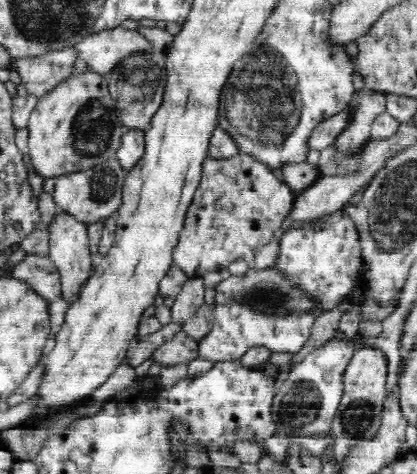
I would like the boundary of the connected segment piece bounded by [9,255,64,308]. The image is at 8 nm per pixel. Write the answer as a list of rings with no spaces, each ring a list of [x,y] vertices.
[[[26,255],[11,269],[9,276],[30,287],[44,299],[48,308],[56,300],[64,298],[60,272],[50,258]]]

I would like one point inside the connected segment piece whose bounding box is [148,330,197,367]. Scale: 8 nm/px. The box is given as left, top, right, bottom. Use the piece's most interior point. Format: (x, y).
(181, 348)

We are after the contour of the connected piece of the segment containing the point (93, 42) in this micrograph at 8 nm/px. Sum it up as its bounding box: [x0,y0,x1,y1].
[75,28,156,75]

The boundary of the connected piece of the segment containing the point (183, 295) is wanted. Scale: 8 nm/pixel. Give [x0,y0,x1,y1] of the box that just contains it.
[172,278,206,322]

